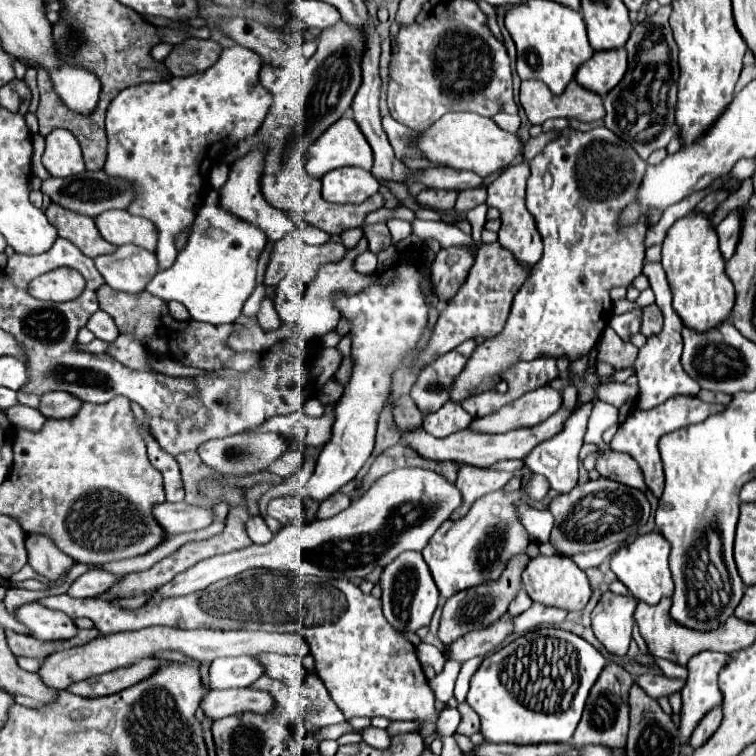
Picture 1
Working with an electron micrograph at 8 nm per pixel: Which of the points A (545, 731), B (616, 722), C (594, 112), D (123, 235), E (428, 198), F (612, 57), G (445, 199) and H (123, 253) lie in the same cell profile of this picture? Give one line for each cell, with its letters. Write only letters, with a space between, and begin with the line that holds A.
A
B
C
D
E G
F
H

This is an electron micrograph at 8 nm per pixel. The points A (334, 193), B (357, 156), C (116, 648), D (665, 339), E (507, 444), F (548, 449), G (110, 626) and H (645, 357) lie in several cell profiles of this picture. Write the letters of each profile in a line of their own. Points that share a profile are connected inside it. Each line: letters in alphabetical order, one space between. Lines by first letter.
A
B
C
D H
E
F
G

